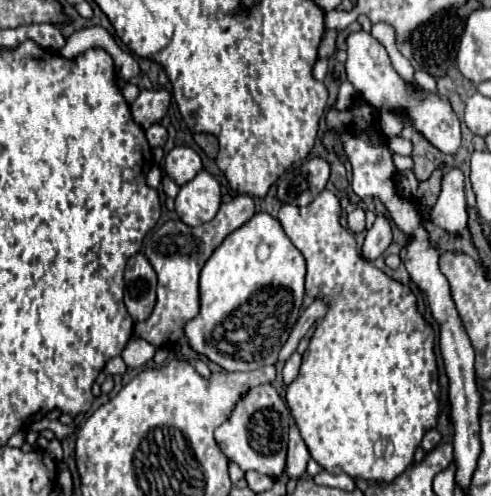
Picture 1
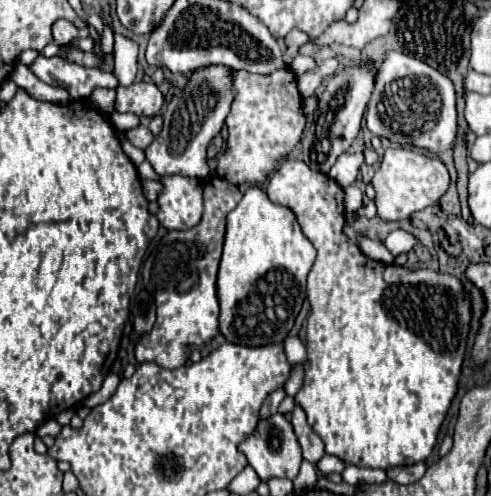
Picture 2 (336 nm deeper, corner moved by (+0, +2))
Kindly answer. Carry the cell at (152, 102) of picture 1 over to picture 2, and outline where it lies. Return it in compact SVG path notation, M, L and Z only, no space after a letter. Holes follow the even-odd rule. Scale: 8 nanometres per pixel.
M144 125L126 129L126 131L124 131L124 137L126 137L134 147L140 147L140 149L146 149L146 147L152 143L152 139L154 139L152 133L150 133Z

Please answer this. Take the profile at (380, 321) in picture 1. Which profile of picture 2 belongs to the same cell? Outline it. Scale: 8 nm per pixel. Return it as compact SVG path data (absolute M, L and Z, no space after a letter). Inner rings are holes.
M284 161L274 175L268 181L266 187L268 199L276 205L284 205L288 207L296 219L298 225L302 227L302 233L308 237L308 241L316 247L316 261L314 267L308 275L308 301L312 307L312 313L308 317L308 329L306 329L306 351L308 351L308 359L304 363L304 385L302 389L296 393L296 405L300 405L308 417L308 425L318 433L318 437L324 443L324 451L326 455L334 455L338 459L342 459L346 465L356 465L360 469L366 467L374 467L374 469L394 469L394 467L406 467L406 465L414 465L418 461L424 461L434 445L436 445L436 435L438 429L446 417L446 411L450 407L450 401L456 393L456 385L458 385L458 375L460 375L460 365L462 365L462 355L464 355L464 347L466 347L466 333L468 333L468 321L470 321L470 305L468 301L464 301L464 287L462 283L452 277L452 275L442 275L430 269L406 269L406 267L398 267L398 265L386 265L380 261L374 261L370 257L366 257L358 245L354 245L346 235L344 235L344 191L342 187L328 175L322 173L312 173L308 169L308 165L304 165L302 161Z

